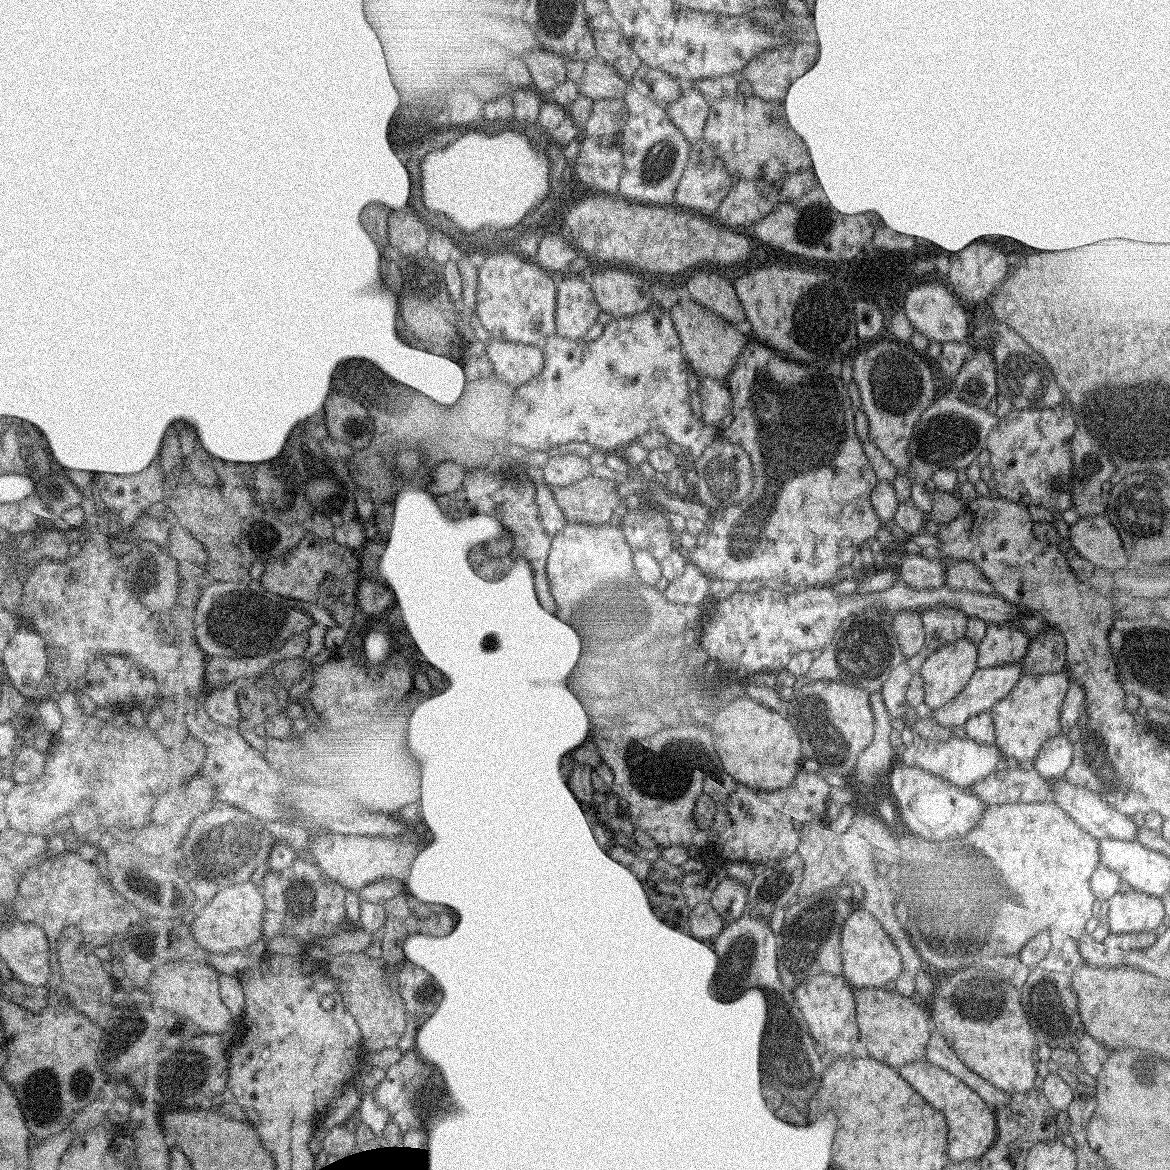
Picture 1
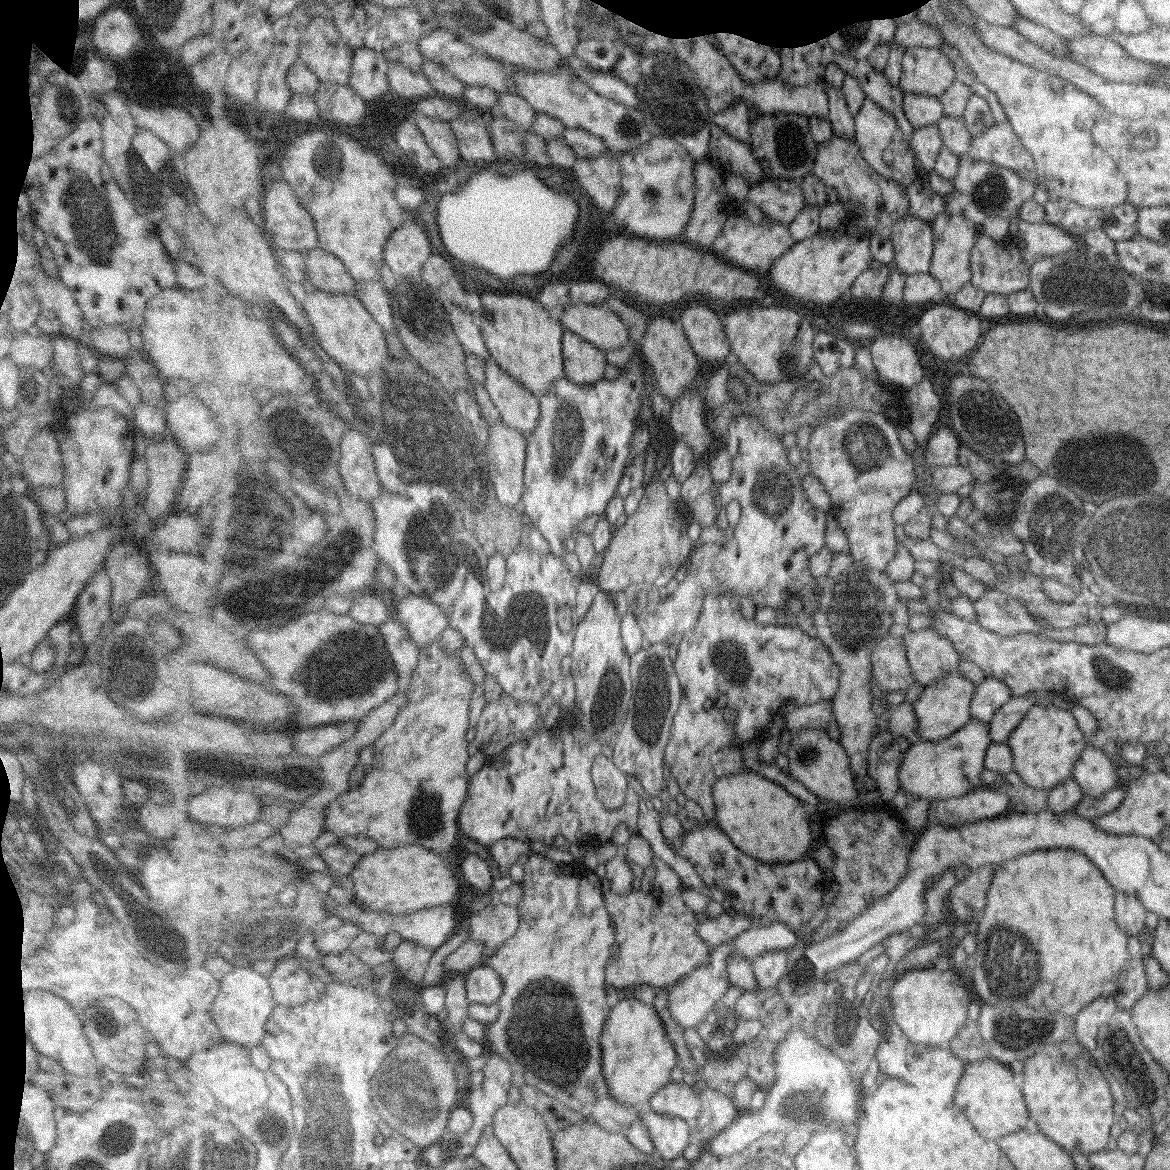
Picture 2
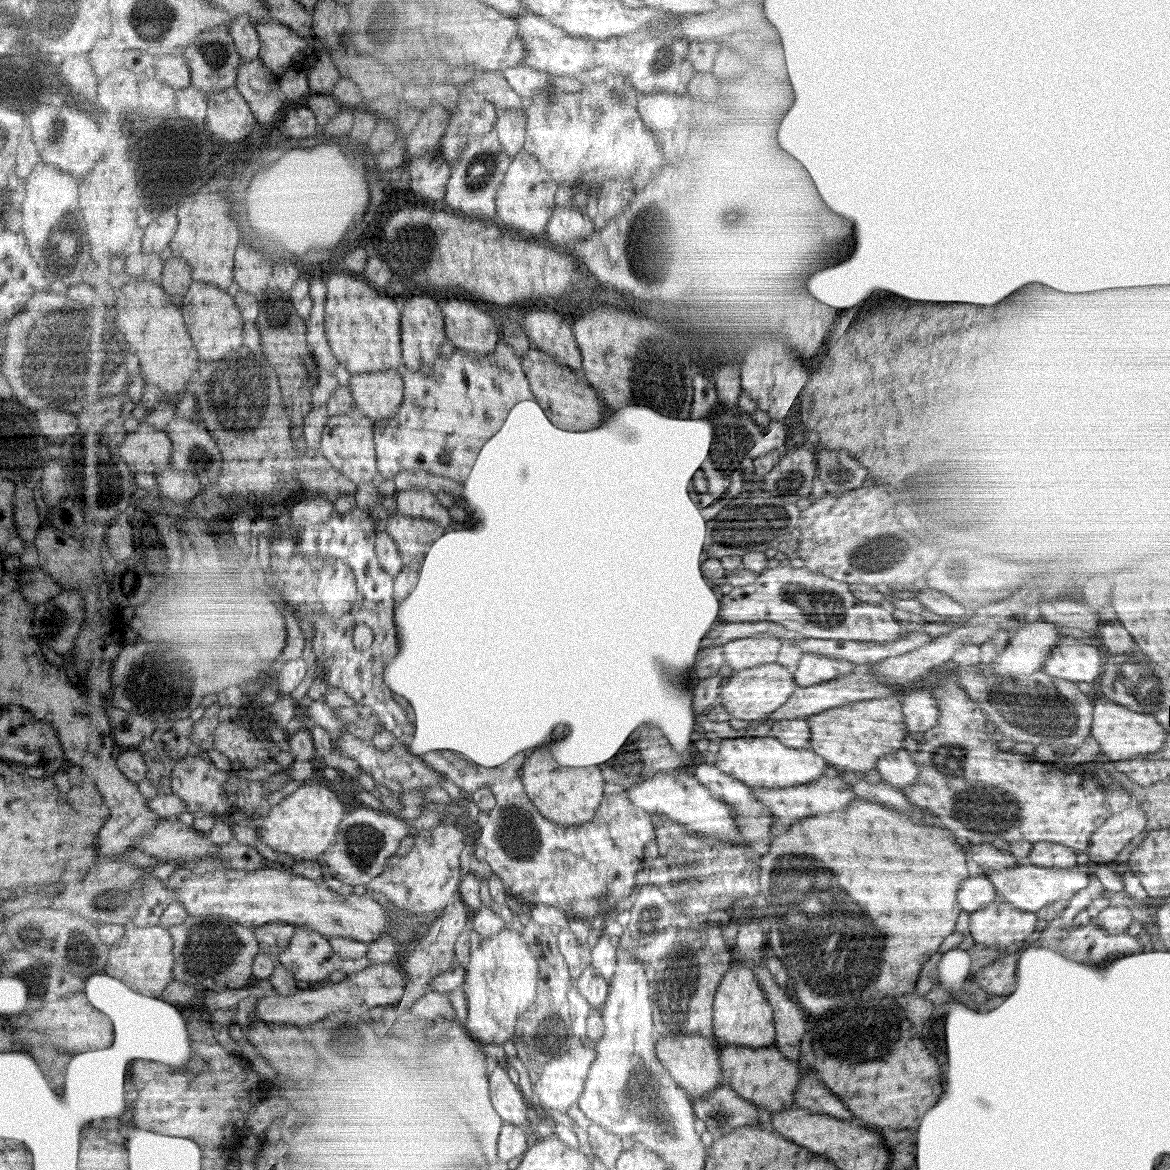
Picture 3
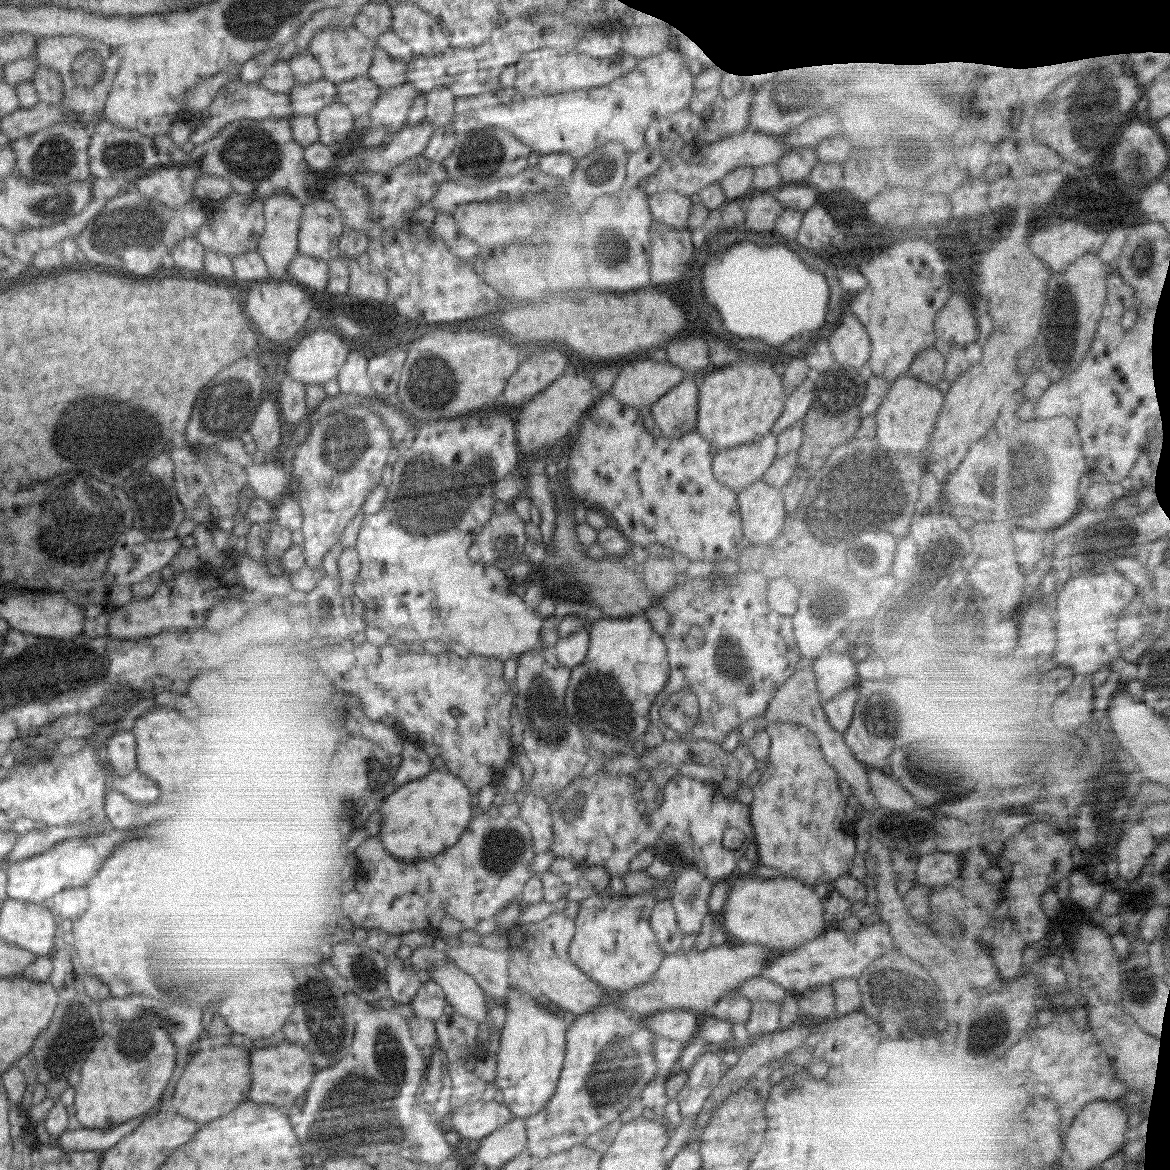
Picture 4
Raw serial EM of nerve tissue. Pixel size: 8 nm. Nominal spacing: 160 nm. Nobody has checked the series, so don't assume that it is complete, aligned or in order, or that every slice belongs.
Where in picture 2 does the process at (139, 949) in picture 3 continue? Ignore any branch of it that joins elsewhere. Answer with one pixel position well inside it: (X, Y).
(244, 1001)

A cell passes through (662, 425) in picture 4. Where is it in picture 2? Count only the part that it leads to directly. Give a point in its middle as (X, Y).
(580, 362)

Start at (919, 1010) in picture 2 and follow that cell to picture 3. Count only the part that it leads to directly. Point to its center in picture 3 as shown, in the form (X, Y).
(740, 1014)

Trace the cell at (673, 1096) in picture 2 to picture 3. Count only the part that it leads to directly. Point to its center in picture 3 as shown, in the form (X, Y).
(561, 1081)

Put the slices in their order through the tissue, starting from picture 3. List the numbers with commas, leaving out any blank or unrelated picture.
3, 1, 4, 2

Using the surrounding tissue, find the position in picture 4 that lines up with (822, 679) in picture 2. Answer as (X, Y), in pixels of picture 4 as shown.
(352, 687)

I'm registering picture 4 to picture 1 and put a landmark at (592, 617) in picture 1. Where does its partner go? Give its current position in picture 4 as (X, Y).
(611, 714)

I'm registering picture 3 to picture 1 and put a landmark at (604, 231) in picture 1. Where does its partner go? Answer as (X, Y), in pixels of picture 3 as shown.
(438, 243)

